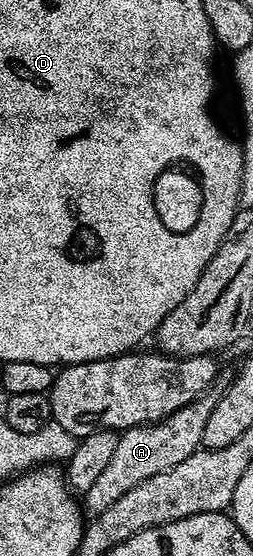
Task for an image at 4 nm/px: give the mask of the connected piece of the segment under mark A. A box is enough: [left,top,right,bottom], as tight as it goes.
[83,394,216,514]

